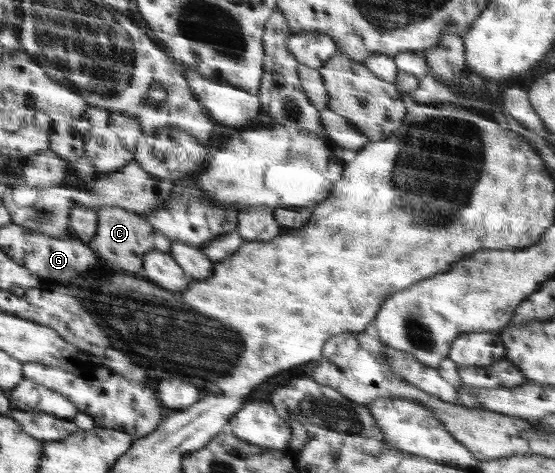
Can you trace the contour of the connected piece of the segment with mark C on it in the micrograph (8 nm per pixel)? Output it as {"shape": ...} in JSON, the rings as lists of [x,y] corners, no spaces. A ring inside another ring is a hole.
{"shape":[[[102,207],[97,211],[96,234],[86,243],[98,254],[100,263],[106,267],[140,274],[143,268],[143,258],[147,252],[169,252],[171,240],[166,238],[157,228],[150,226],[137,213],[122,207]]]}

